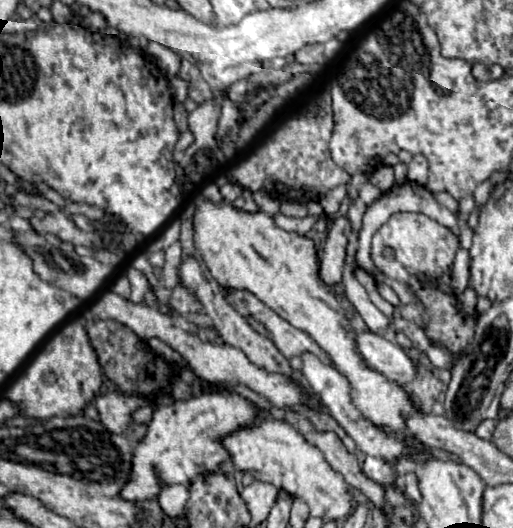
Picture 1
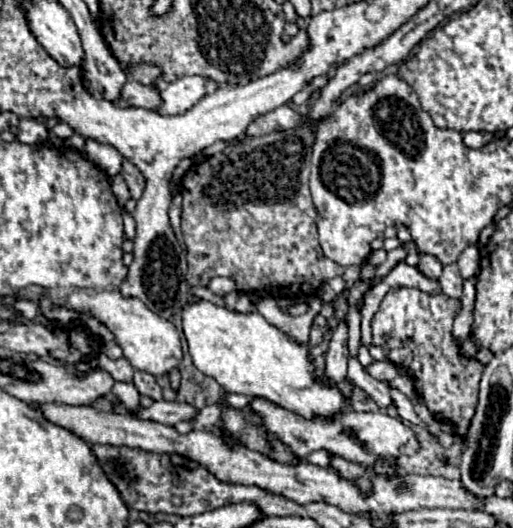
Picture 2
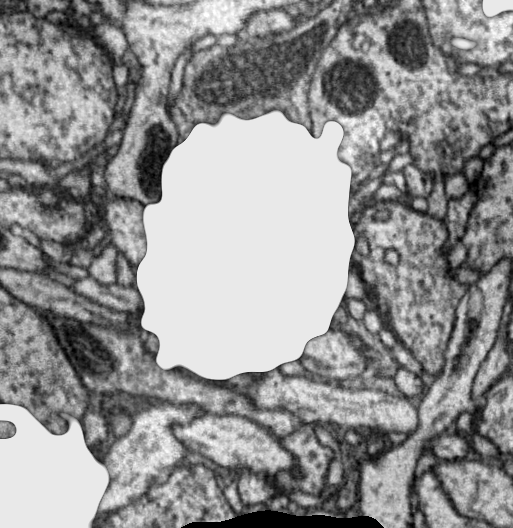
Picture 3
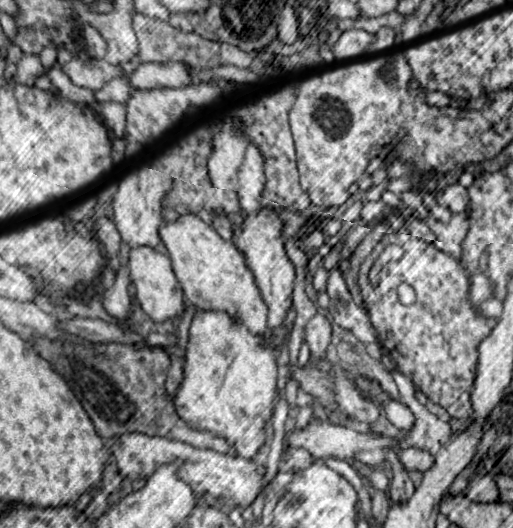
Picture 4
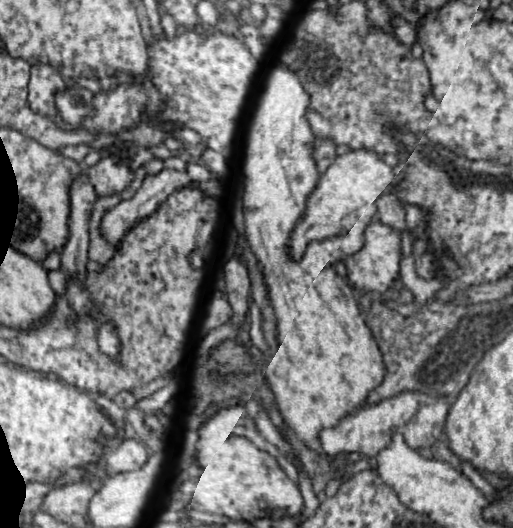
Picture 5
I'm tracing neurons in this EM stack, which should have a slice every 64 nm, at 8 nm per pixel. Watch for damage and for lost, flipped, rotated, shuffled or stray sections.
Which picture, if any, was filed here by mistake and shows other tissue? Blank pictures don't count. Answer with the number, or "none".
none

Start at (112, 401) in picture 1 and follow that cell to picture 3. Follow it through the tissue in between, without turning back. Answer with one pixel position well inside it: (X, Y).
(95, 428)

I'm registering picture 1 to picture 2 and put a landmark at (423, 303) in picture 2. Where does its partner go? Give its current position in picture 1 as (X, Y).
(429, 230)

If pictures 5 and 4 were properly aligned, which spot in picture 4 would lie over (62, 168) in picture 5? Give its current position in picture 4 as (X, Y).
(490, 192)

